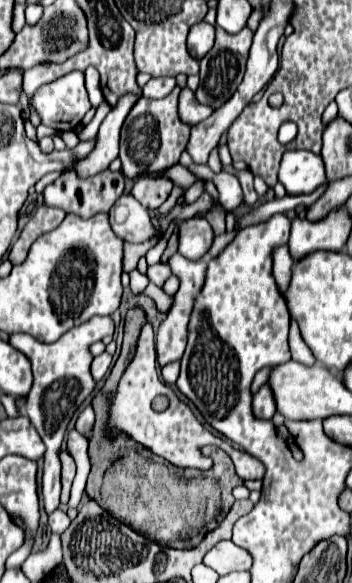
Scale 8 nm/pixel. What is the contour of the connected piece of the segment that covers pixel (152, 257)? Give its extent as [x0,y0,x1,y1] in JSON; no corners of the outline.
[145,222,177,266]

